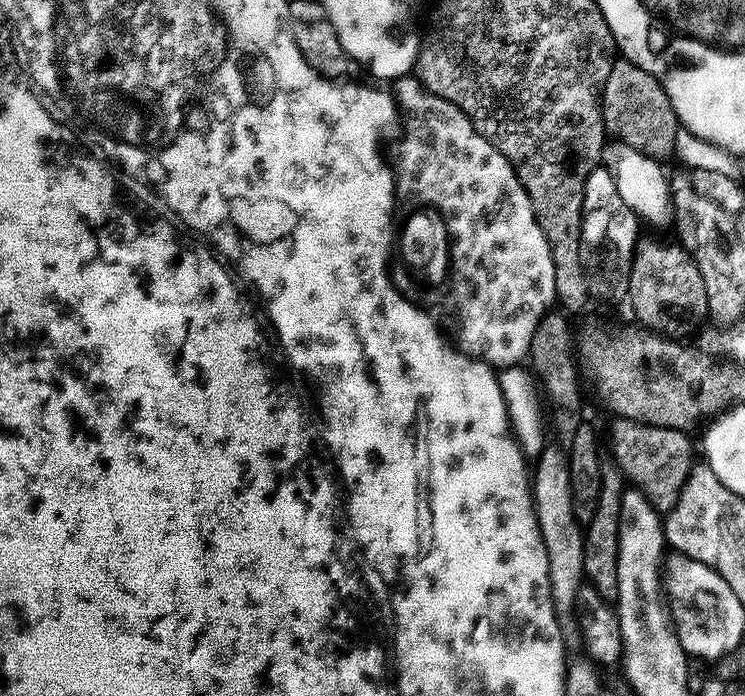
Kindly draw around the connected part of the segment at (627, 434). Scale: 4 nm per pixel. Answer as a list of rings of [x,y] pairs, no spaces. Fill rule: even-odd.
[[[620,418],[615,422],[617,424],[612,430],[614,463],[643,492],[656,512],[672,512],[694,467],[692,444],[688,441],[689,433],[678,428],[659,428],[637,420]]]

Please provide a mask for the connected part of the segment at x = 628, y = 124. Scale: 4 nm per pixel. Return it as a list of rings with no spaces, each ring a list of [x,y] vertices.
[[[623,58],[613,59],[610,74],[604,79],[602,111],[605,129],[618,136],[625,147],[653,158],[675,149],[676,112],[660,80],[646,74],[642,66]]]

